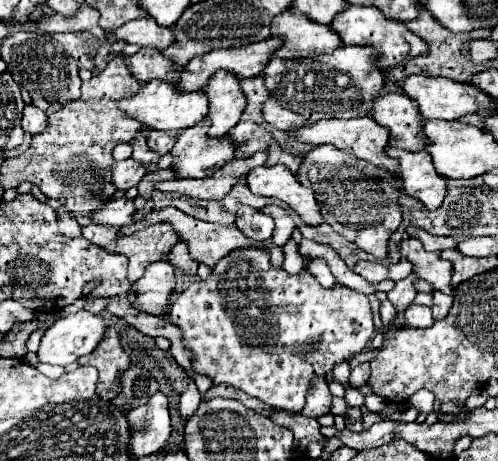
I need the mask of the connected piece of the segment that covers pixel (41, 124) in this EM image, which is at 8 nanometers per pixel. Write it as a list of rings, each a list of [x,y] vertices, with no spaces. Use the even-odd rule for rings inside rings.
[[[27,105],[23,111],[23,123],[21,125],[23,125],[23,131],[29,135],[41,133],[47,127],[47,115],[45,115],[45,111],[37,109],[35,105]]]

